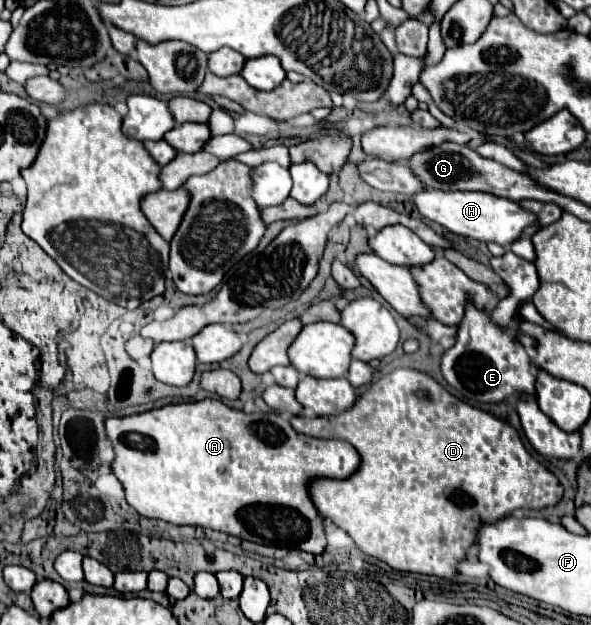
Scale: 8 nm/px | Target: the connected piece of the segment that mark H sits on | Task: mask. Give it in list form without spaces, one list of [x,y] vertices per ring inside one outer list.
[[[425,189],[423,193],[413,195],[413,203],[421,217],[443,225],[447,231],[463,237],[471,237],[477,241],[495,241],[499,245],[509,245],[519,239],[527,225],[535,223],[533,213],[519,209],[517,203],[495,197],[483,191],[441,191],[441,189]]]

